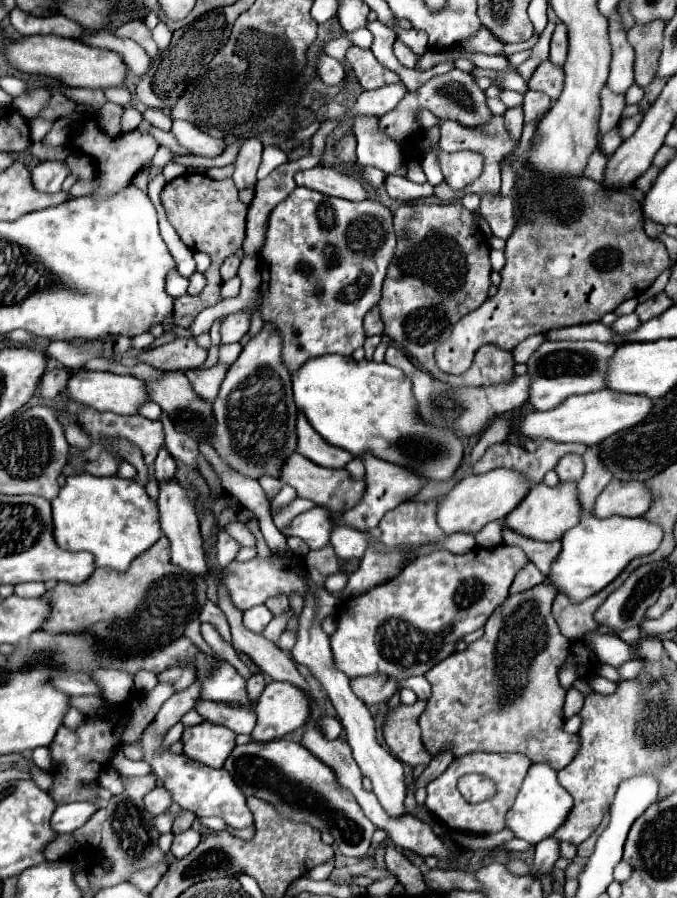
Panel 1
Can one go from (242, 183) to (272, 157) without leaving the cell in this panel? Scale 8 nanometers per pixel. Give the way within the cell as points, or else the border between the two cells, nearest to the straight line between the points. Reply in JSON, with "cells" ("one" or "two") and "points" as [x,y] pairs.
{"cells":"two","points":[[259,179],[257,177],[257,171],[261,164],[261,157],[263,154],[264,145]]}

